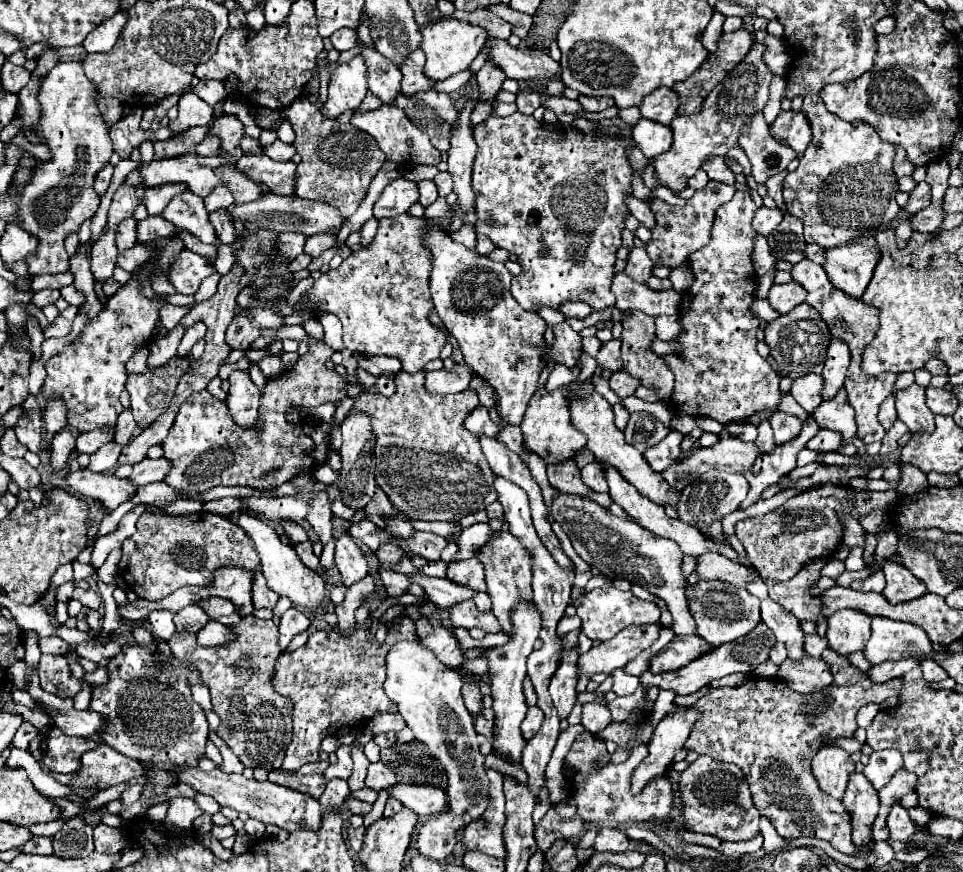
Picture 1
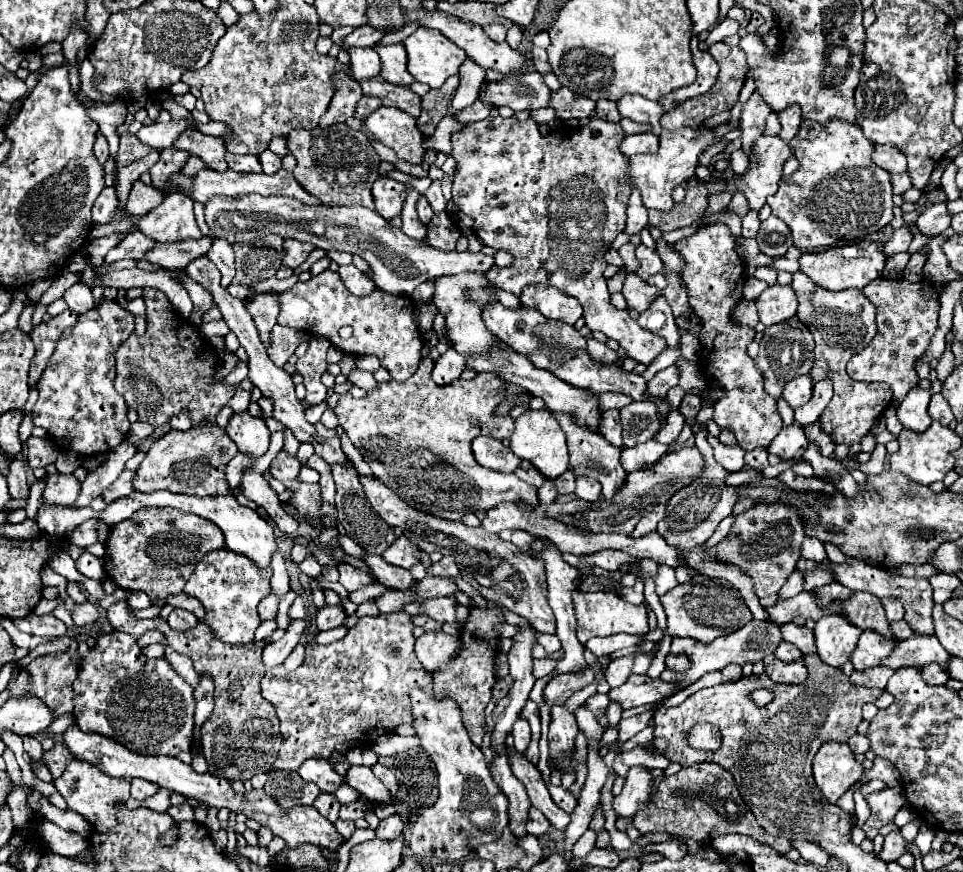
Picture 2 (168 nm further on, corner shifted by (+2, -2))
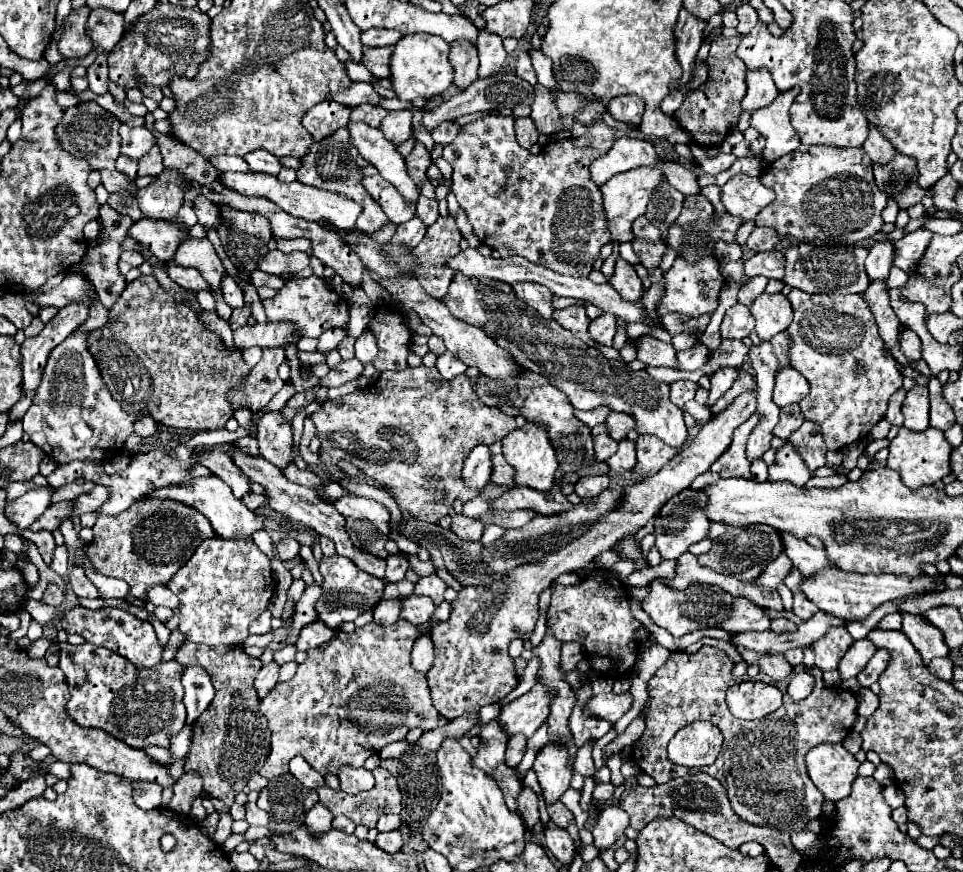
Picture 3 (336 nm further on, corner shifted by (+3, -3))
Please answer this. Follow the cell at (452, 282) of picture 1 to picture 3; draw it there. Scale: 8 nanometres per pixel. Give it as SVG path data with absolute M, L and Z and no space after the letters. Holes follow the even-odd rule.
M348 122L348 130L352 134L352 144L358 148L358 152L380 170L380 176L384 180L394 184L394 188L410 204L414 204L420 196L420 190L412 182L404 158L400 156L396 146L388 142L378 128L372 128L364 122Z

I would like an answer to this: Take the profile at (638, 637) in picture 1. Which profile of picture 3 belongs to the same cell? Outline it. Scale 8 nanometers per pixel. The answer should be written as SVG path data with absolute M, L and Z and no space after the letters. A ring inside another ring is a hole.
M536 684L530 692L522 694L514 702L502 706L500 724L508 734L524 734L530 738L534 730L548 718L550 702L556 698L544 684Z

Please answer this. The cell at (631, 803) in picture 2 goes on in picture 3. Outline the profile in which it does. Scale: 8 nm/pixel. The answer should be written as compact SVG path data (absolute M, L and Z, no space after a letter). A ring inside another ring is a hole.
M618 804L606 806L598 818L598 824L592 830L594 846L598 850L612 846L618 838L624 836L626 828L628 828L628 814L624 814Z

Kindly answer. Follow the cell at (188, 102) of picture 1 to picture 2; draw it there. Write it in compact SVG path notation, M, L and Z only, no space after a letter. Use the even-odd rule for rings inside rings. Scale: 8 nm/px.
M181 119L181 121L169 121L169 123L153 123L153 125L147 125L147 127L141 127L135 135L137 139L151 147L151 149L157 149L157 151L163 151L167 147L173 145L173 137L177 137L177 133L183 133L187 127L187 121Z

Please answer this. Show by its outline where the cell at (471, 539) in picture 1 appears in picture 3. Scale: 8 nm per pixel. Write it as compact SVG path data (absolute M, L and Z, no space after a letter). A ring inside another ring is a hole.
M434 572L430 576L424 576L416 582L416 588L414 588L414 594L422 594L422 596L430 596L436 606L444 600L444 592L448 590L448 584Z

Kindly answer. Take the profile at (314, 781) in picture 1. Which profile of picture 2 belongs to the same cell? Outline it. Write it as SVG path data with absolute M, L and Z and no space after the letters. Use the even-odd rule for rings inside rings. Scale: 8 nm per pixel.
M271 771L265 783L265 793L283 809L291 809L295 805L311 805L319 795L319 789L317 785L303 781L297 773Z

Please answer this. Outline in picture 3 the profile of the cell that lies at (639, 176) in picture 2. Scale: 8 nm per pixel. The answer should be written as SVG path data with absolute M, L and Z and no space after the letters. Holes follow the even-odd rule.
M656 164L656 166L640 166L636 170L616 174L608 182L602 184L604 210L606 210L606 218L608 218L608 228L612 232L612 240L618 240L618 242L634 240L634 236L630 236L630 226L638 216L642 216L646 212L646 206L648 206L652 194L656 192L658 184L664 182L664 178L666 176L664 176L662 168Z

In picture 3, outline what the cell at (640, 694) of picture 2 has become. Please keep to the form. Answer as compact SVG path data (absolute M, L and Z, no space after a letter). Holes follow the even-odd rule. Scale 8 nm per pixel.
M608 692L608 694L598 694L594 696L588 706L586 706L586 712L590 712L592 716L598 716L598 718L606 718L610 720L612 724L624 716L634 704L634 698L632 698L632 692Z

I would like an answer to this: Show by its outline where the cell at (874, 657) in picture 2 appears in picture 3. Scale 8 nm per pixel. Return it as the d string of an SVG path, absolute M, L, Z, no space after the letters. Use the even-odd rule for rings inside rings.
M868 638L856 640L850 650L844 654L844 658L840 660L838 672L842 676L842 680L854 678L856 674L860 674L860 670L864 670L864 666L868 664L868 660L872 658L872 654L876 654L876 646L872 646L872 642L868 642Z

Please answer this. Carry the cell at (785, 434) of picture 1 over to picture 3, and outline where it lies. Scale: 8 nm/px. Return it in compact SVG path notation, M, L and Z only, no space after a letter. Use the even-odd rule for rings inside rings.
M788 440L782 448L776 450L776 460L768 468L768 472L770 472L770 478L768 478L770 482L788 480L796 486L804 486L810 480L808 466L804 466L804 460L800 458L800 454L796 454L796 450L792 450L792 442Z

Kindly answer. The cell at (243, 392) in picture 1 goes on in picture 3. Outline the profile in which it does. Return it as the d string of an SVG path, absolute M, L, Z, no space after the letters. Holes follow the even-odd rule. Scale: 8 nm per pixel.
M232 444L232 452L234 452L234 462L236 462L236 466L238 466L252 482L258 482L258 484L262 484L262 486L266 488L266 494L268 494L268 498L270 498L270 506L272 506L276 512L288 516L290 520L298 520L298 522L306 524L308 528L312 528L314 532L318 532L318 534L322 534L322 536L332 538L334 544L336 544L336 552L338 552L340 556L350 558L360 570L364 570L364 572L368 572L368 574L372 574L372 576L376 576L376 578L384 578L384 570L386 570L384 558L376 558L374 554L364 554L362 550L358 550L358 548L352 544L352 540L348 538L348 534L346 534L346 530L344 530L344 518L342 518L342 514L334 508L334 504L322 500L314 490L304 488L304 486L298 486L298 484L286 480L286 478L282 476L282 472L280 472L276 466L272 466L266 458L260 458L260 454L258 454L258 456L244 454L236 444Z

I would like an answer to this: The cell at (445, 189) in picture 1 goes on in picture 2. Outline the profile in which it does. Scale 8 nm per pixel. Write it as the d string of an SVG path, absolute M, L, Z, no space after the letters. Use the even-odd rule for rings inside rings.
M433 181L433 185L425 191L423 197L429 201L429 205L431 205L431 209L433 209L435 213L445 211L445 197L443 197L443 193L441 193L441 181Z

